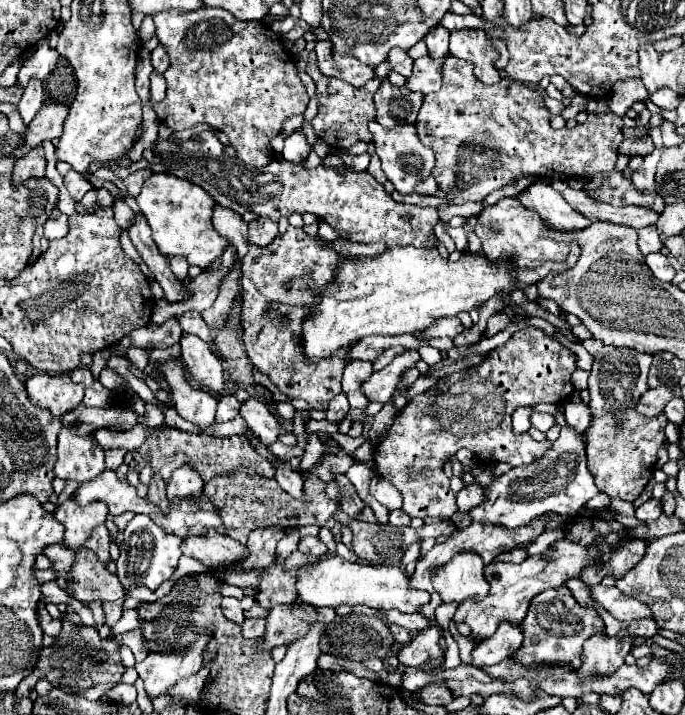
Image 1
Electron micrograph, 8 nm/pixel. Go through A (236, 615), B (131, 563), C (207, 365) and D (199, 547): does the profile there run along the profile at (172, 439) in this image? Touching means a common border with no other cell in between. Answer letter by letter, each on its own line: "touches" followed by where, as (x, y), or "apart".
A: apart
B: apart
C: apart
D: apart

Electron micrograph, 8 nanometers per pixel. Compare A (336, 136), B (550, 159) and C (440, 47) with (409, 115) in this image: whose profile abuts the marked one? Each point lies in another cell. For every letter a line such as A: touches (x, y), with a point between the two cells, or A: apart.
A: touches (373, 99)
B: touches (419, 109)
C: apart

